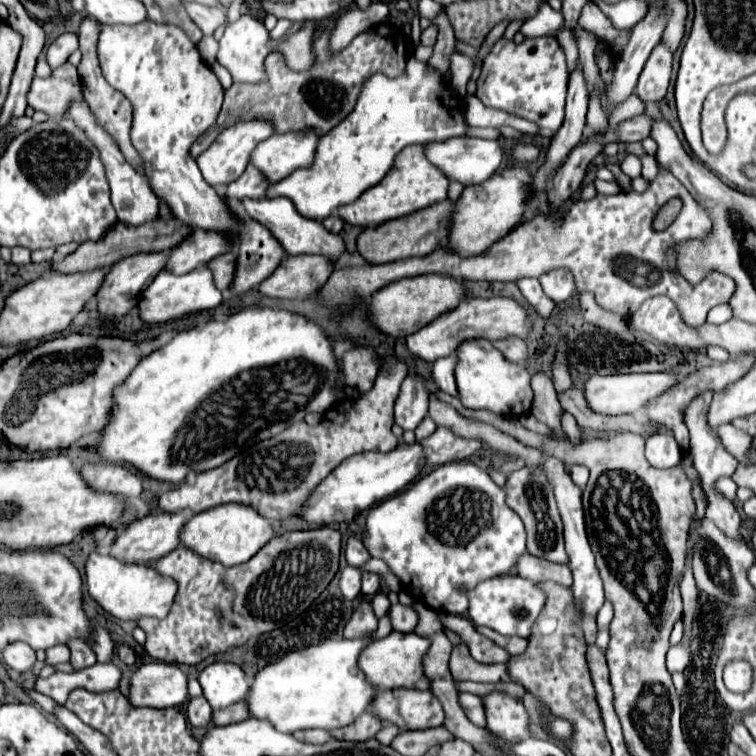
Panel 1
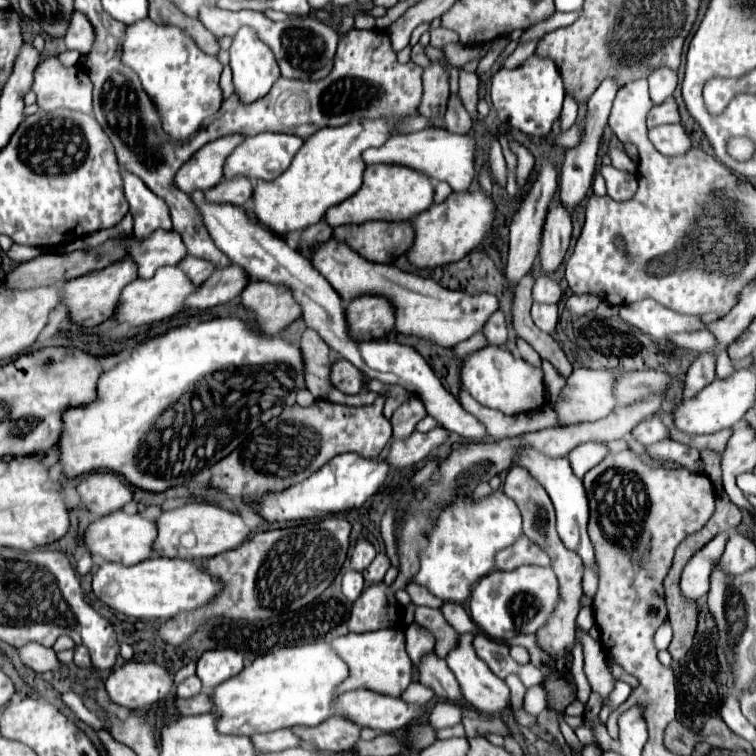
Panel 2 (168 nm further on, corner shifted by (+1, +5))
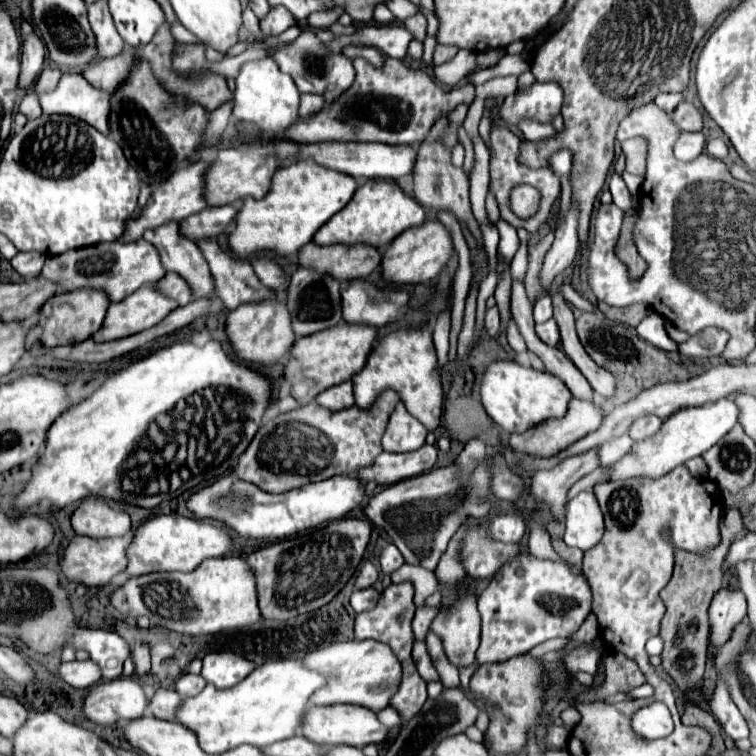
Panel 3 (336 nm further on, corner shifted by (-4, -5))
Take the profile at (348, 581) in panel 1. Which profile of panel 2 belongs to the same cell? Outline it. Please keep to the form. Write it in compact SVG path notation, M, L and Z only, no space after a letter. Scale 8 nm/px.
M348 570L342 578L342 592L348 600L356 600L364 590L364 578L360 572L354 572L354 570Z

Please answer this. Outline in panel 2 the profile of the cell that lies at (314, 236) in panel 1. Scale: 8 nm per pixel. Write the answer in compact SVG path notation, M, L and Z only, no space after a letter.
M330 238L312 248L308 256L314 270L318 270L342 296L342 300L352 300L360 294L382 294L396 306L396 330L406 336L418 336L430 340L442 348L452 348L458 342L468 340L484 328L488 318L500 310L500 302L494 294L466 294L462 290L448 290L430 278L422 278L410 272L402 272L390 264L370 262L358 252L354 252L346 242Z

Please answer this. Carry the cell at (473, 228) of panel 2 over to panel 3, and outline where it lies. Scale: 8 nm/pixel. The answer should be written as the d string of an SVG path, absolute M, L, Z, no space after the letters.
M423 222L417 228L409 228L399 234L383 252L381 276L387 284L421 284L435 278L447 264L453 252L453 242L449 232L441 222Z

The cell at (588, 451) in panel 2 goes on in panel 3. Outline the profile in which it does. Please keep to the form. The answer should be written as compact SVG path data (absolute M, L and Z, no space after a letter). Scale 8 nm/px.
M627 434L603 444L599 452L601 464L615 464L619 458L623 458L623 454L627 454L627 450L631 450L631 446L633 446L633 440Z

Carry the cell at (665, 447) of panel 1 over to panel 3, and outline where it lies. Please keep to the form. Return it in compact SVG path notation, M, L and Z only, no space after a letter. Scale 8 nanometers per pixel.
M655 414L641 416L641 418L637 418L637 420L631 424L629 436L631 436L633 440L645 440L645 438L651 438L651 436L659 430L661 424L663 424L663 420L661 420L659 416L655 416Z

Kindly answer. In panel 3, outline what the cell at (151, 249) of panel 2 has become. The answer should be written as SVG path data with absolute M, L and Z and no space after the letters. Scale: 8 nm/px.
M115 240L115 242L85 246L79 250L69 250L67 254L59 254L59 256L47 256L41 276L55 282L61 292L99 288L107 294L107 298L111 298L111 302L119 302L121 298L129 296L143 284L159 282L165 276L165 268L159 260L157 250L149 242L137 240L137 242L121 244L121 240Z

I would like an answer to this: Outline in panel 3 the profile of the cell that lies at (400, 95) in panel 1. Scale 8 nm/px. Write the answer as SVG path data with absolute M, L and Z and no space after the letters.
M313 160L293 162L279 170L271 182L271 190L261 198L245 198L239 208L239 218L235 218L233 230L227 234L227 244L237 258L249 258L255 252L273 252L275 256L291 258L301 246L309 244L313 234L337 214L357 190L357 180L323 168Z

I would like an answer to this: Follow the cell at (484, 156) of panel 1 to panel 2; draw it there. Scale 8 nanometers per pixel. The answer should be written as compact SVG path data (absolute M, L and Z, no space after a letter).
M428 128L410 134L392 136L384 146L370 148L362 154L366 164L390 162L410 166L434 180L444 180L452 186L454 192L464 192L470 188L470 182L476 178L476 140L470 134L452 134L444 128Z

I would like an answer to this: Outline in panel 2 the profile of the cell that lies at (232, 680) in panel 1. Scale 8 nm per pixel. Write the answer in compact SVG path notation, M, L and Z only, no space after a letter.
M230 648L208 650L198 660L198 678L202 680L204 688L214 690L218 684L240 674L242 668L244 658L240 652L234 652Z

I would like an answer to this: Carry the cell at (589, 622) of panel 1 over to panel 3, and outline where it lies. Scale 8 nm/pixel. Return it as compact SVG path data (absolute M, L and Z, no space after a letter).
M651 702L633 716L633 730L645 740L663 738L673 732L673 720L665 704Z

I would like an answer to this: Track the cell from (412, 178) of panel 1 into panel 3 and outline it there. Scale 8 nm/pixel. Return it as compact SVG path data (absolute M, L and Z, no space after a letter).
M367 180L363 182L351 202L335 214L327 224L323 224L317 232L313 242L315 244L355 244L365 242L367 246L375 246L383 250L393 238L397 238L401 232L413 226L421 226L425 222L425 212L421 204L417 204L413 198L401 192L401 188L391 180Z

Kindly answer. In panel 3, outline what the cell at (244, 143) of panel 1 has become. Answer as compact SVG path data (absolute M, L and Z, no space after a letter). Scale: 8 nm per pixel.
M197 162L191 166L185 166L183 170L171 174L171 178L167 178L163 184L159 184L155 188L155 194L149 196L147 204L141 208L141 212L137 216L127 218L125 222L125 234L123 234L123 242L133 242L139 240L143 236L145 230L167 224L167 222L181 222L185 218L189 218L195 212L201 212L207 202L205 202L205 188L203 188L203 172L207 170L205 162Z

